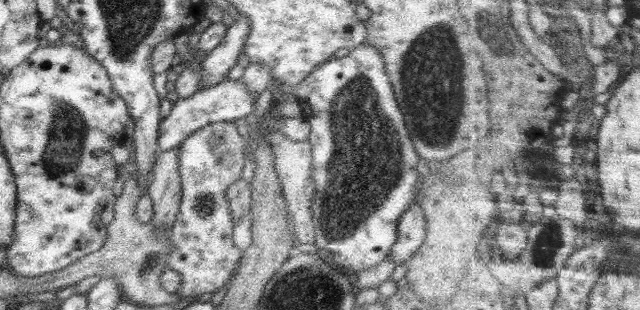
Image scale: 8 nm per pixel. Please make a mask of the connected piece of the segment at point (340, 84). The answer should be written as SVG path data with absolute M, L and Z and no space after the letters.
M363 42L357 47L352 48L348 55L340 59L333 57L329 61L324 61L321 65L318 65L298 85L295 96L299 105L301 105L302 117L305 118L305 121L308 121L310 125L308 141L311 143L312 178L316 185L316 192L314 193L312 205L313 221L315 222L314 244L327 259L335 259L333 263L335 263L339 269L355 277L357 272L363 271L368 267L376 266L390 255L394 241L397 239L397 222L401 214L407 211L407 209L411 207L411 204L417 199L416 191L418 190L421 180L421 175L416 170L419 157L417 157L417 153L415 153L415 149L413 149L404 115L399 109L397 101L395 101L394 91L388 75L386 74L382 55L378 52L378 49L375 49L370 43Z

